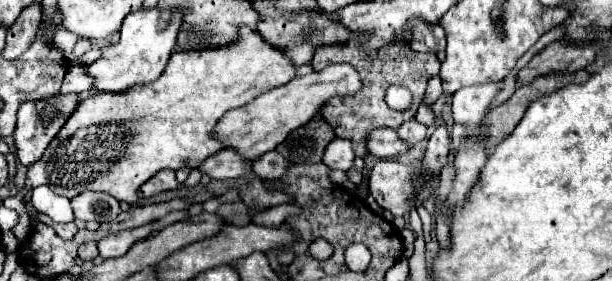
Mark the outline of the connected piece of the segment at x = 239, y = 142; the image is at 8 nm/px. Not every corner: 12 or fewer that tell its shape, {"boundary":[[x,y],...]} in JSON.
{"boundary":[[351,64],[229,110],[215,136],[257,160],[331,98],[363,88]]}

